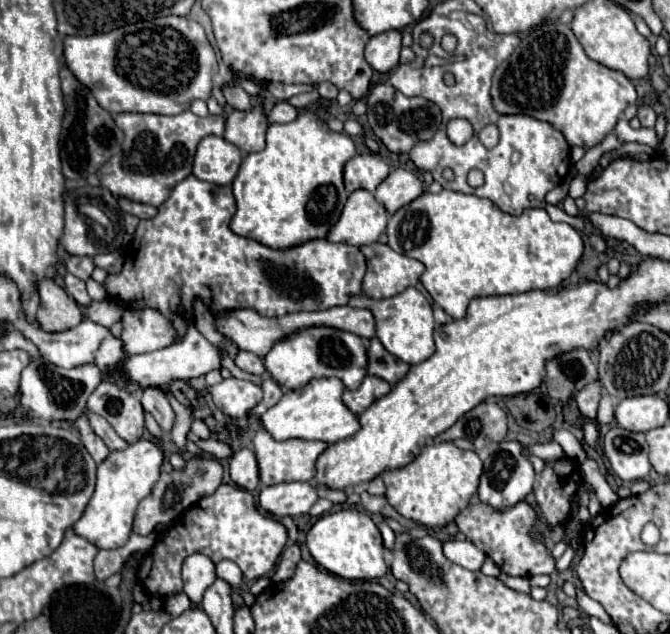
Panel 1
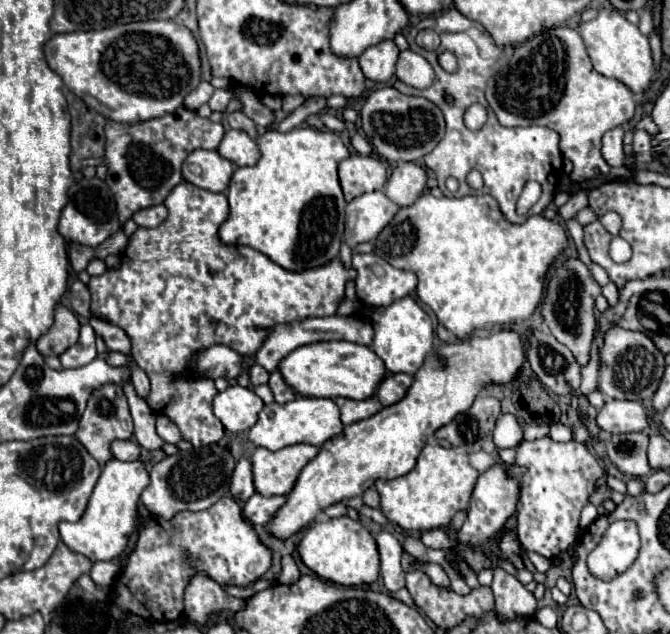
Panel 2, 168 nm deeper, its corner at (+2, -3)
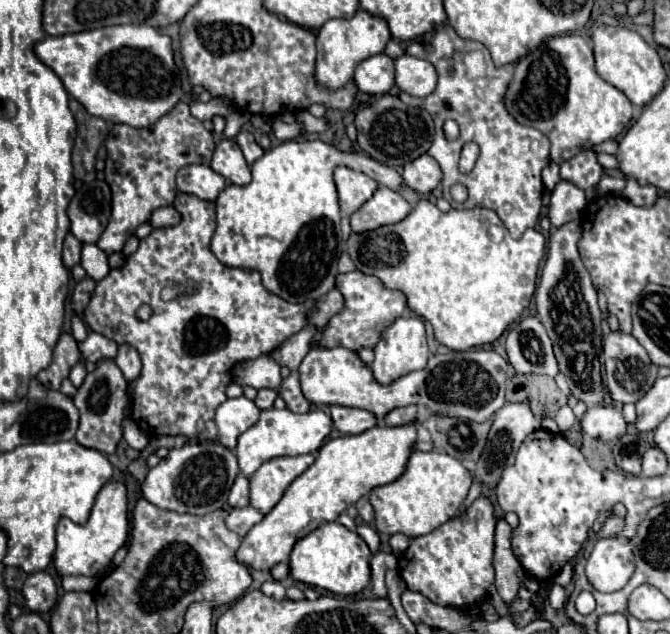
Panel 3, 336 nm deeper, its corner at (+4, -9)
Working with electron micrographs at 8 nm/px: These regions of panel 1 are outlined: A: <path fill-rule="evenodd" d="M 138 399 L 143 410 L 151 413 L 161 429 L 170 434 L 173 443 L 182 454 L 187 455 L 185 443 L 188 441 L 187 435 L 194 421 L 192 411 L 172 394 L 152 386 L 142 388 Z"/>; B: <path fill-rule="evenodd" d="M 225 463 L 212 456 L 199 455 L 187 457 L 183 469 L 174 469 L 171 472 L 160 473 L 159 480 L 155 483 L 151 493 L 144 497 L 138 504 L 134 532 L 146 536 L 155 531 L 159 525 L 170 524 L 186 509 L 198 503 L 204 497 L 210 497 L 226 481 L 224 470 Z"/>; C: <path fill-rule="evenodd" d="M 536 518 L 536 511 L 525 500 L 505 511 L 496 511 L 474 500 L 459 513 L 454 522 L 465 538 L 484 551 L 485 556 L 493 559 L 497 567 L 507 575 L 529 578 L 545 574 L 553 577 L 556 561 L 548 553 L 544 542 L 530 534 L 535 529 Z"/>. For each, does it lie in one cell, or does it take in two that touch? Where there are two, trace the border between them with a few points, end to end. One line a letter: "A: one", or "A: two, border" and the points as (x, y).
A: two, border (167, 393), (167, 400), (174, 413), (174, 421), (170, 432)
B: one
C: one

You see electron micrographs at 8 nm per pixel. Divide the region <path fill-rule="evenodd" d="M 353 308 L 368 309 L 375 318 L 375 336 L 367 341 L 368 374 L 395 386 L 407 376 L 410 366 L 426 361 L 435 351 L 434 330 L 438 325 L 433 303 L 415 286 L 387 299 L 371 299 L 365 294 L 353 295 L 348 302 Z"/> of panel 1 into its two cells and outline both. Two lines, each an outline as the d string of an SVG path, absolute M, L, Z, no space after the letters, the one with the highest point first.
M415 286L387 299L371 299L365 294L353 295L348 302L353 308L368 309L375 318L375 336L383 348L407 365L418 365L426 361L435 351L434 330L438 325L433 303L430 303Z
M376 336L367 341L368 374L395 386L407 376L410 366L388 353Z

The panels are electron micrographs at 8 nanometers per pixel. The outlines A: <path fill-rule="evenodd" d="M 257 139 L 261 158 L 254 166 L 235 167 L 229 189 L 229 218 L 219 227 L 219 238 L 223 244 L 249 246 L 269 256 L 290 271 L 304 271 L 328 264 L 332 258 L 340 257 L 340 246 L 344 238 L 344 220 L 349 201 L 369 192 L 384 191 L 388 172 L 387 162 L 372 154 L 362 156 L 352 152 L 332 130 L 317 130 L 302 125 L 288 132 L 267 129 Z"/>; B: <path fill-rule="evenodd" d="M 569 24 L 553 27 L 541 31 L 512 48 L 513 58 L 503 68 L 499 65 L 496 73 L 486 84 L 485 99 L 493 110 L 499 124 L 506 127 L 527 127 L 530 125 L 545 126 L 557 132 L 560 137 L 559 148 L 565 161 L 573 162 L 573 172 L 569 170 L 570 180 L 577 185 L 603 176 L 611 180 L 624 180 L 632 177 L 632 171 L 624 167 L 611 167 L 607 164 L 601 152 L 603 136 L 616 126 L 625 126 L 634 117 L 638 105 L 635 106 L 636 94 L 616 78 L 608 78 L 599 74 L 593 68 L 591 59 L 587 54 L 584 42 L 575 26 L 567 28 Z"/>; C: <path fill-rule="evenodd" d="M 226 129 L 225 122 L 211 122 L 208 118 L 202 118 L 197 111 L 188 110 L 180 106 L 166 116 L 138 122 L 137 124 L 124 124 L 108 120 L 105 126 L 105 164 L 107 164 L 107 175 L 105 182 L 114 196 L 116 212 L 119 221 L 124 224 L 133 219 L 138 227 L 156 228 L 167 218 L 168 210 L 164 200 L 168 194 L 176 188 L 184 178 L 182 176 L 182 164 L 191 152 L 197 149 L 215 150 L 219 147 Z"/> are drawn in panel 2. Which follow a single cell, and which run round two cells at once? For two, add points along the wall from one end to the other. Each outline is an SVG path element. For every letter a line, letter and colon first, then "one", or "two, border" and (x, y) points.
A: two, border (351, 151), (337, 167), (338, 182), (342, 194), (348, 202)
B: one
C: two, border (163, 204), (159, 203), (143, 207), (136, 211), (132, 217)

